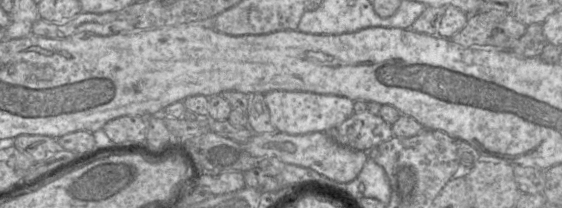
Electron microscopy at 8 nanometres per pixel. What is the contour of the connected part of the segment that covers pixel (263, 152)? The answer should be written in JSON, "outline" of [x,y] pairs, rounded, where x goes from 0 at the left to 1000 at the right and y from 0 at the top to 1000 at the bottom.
{"outline":[[[486,635],[450,649],[436,692],[438,726],[459,760],[491,755],[507,788],[552,808],[603,880],[628,870],[655,769],[655,726],[630,721],[596,683],[582,639],[555,635],[536,649]]]}

